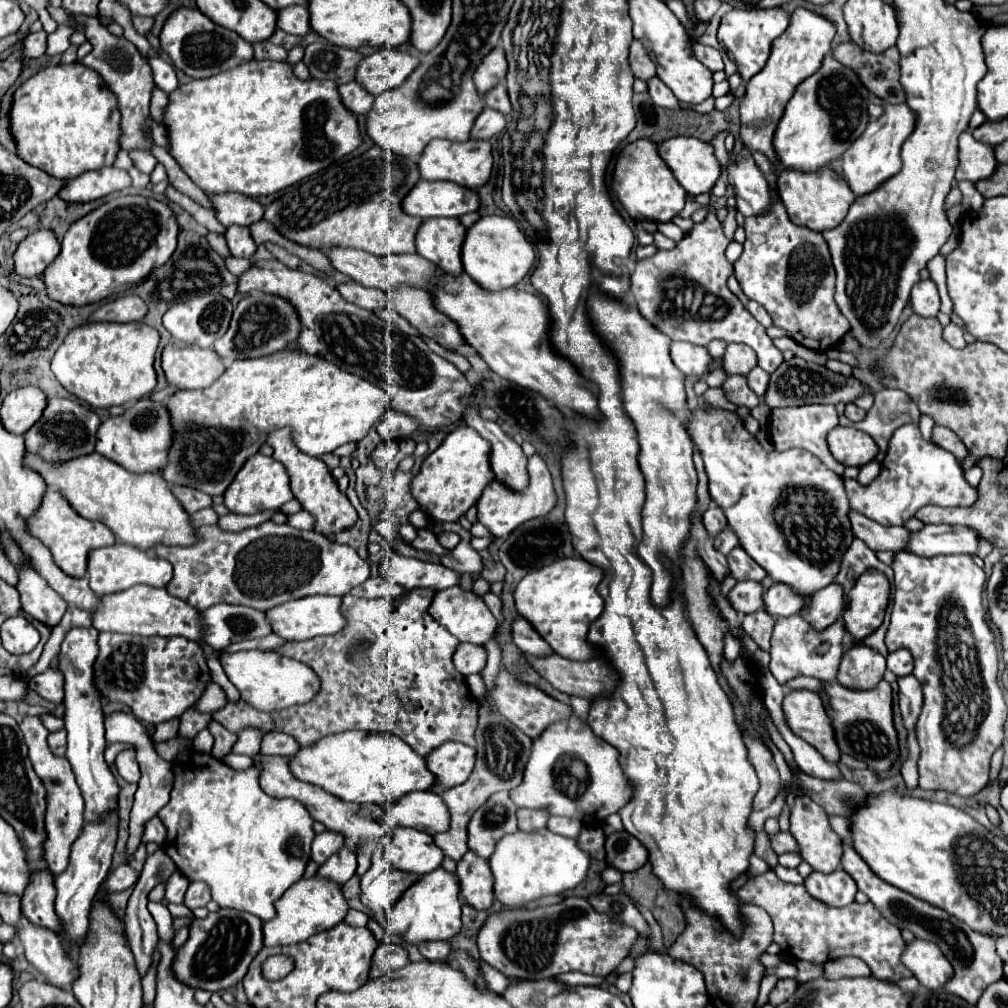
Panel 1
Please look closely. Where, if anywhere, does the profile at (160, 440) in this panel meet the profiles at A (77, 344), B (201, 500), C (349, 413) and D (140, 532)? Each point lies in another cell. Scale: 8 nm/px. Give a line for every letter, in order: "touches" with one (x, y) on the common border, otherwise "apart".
A: touches (138, 400)
B: apart
C: touches (170, 438)
D: touches (122, 465)

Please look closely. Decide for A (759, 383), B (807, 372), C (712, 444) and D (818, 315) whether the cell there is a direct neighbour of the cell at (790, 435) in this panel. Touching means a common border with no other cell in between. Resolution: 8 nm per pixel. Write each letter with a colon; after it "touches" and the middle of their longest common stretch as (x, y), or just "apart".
A: apart
B: touches (803, 405)
C: touches (814, 455)
D: apart

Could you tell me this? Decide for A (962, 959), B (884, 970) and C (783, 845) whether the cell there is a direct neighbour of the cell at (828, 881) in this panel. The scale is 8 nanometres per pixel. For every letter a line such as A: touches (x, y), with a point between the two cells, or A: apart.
A: touches (850, 877)
B: touches (824, 901)
C: apart

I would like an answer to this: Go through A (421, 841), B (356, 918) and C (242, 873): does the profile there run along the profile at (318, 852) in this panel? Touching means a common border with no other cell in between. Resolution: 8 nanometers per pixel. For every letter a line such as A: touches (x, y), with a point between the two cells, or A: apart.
A: apart
B: apart
C: touches (311, 846)

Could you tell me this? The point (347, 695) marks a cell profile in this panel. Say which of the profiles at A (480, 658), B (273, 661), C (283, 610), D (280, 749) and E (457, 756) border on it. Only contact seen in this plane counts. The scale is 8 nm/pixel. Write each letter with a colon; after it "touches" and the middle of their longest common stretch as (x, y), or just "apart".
A: touches (453, 663)
B: touches (289, 705)
C: touches (326, 634)
D: touches (284, 734)
E: touches (449, 741)

